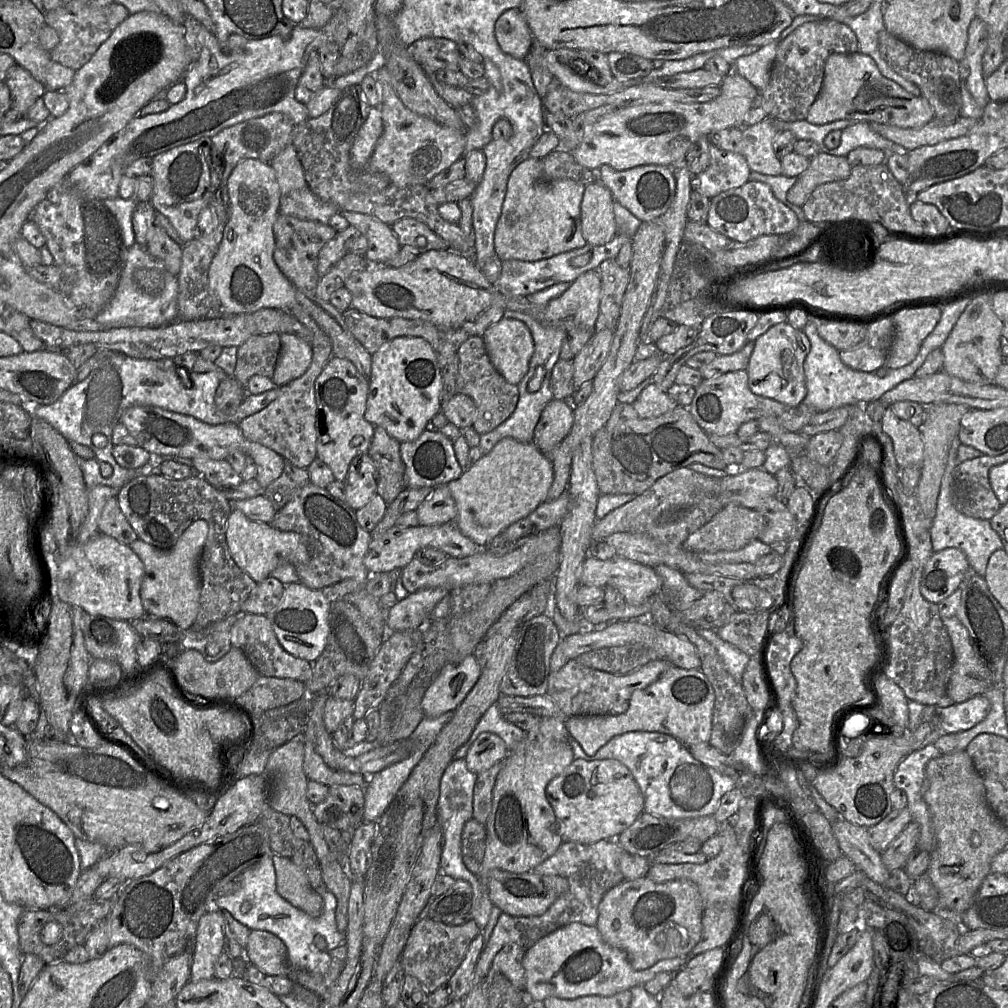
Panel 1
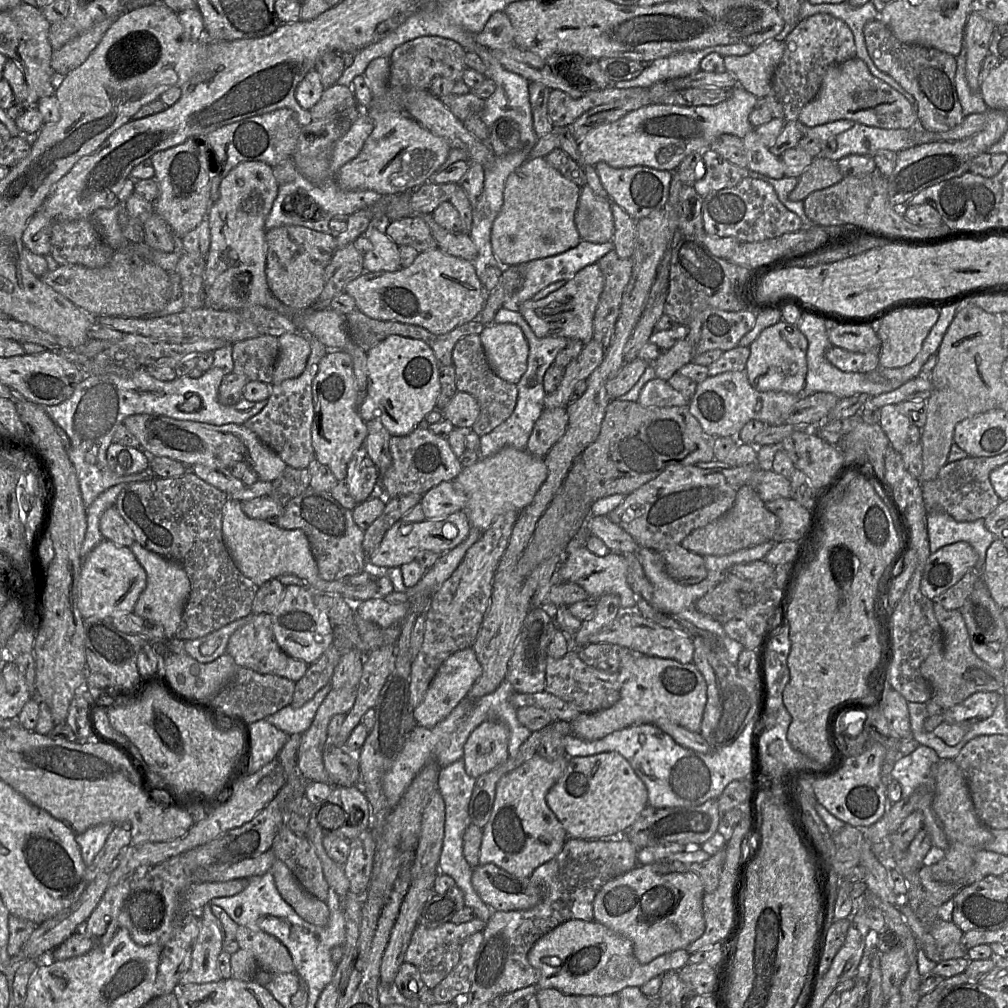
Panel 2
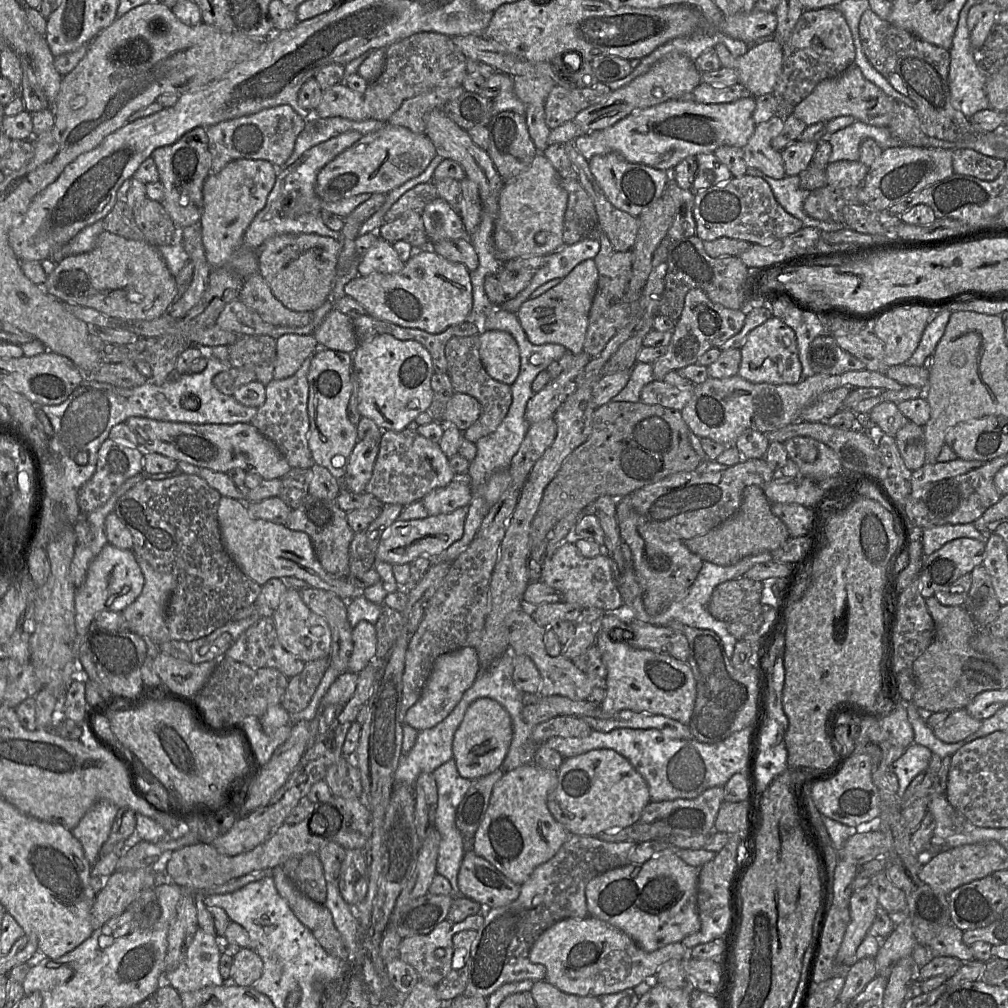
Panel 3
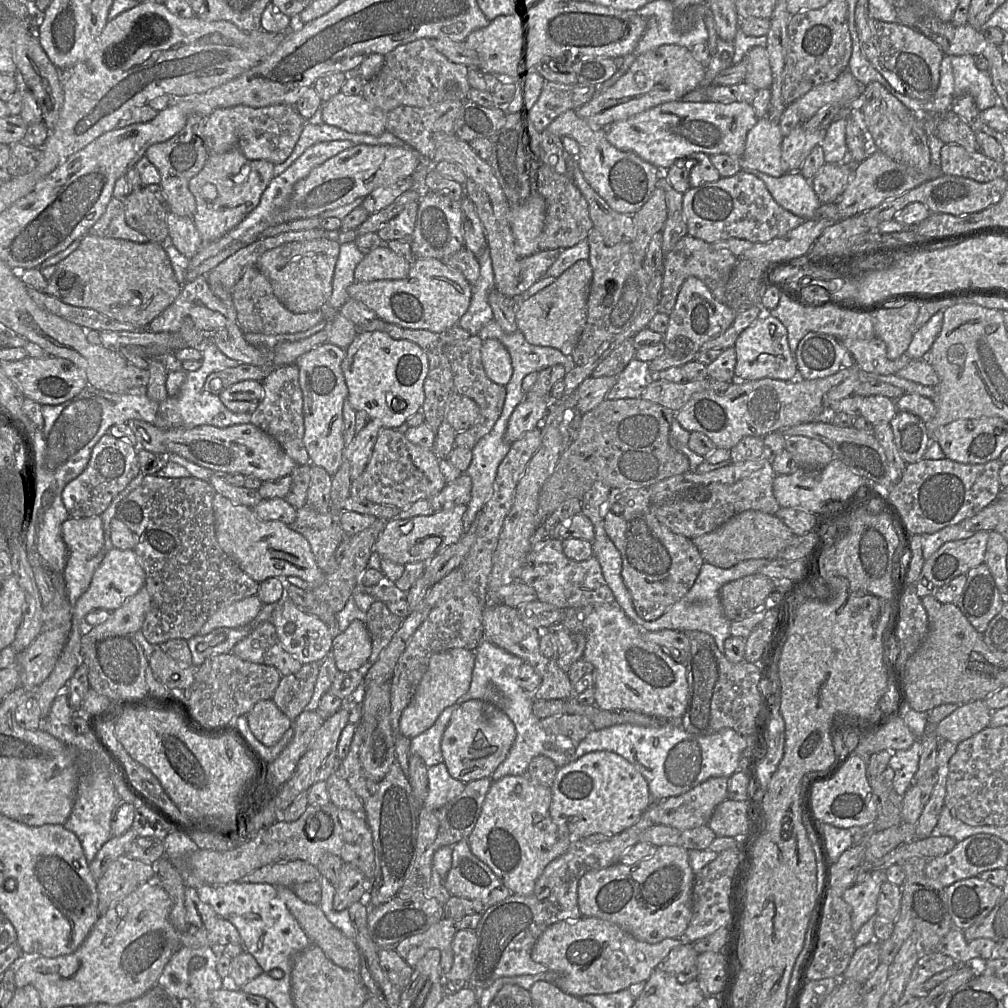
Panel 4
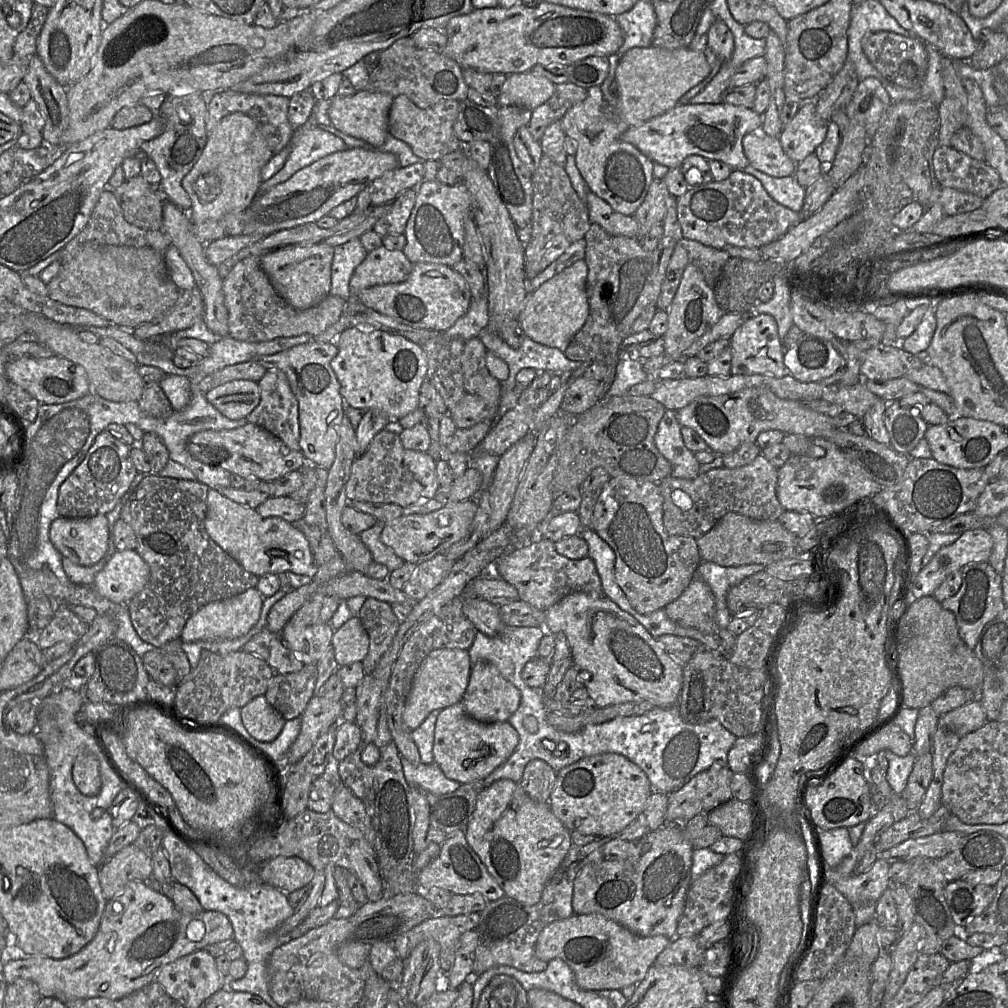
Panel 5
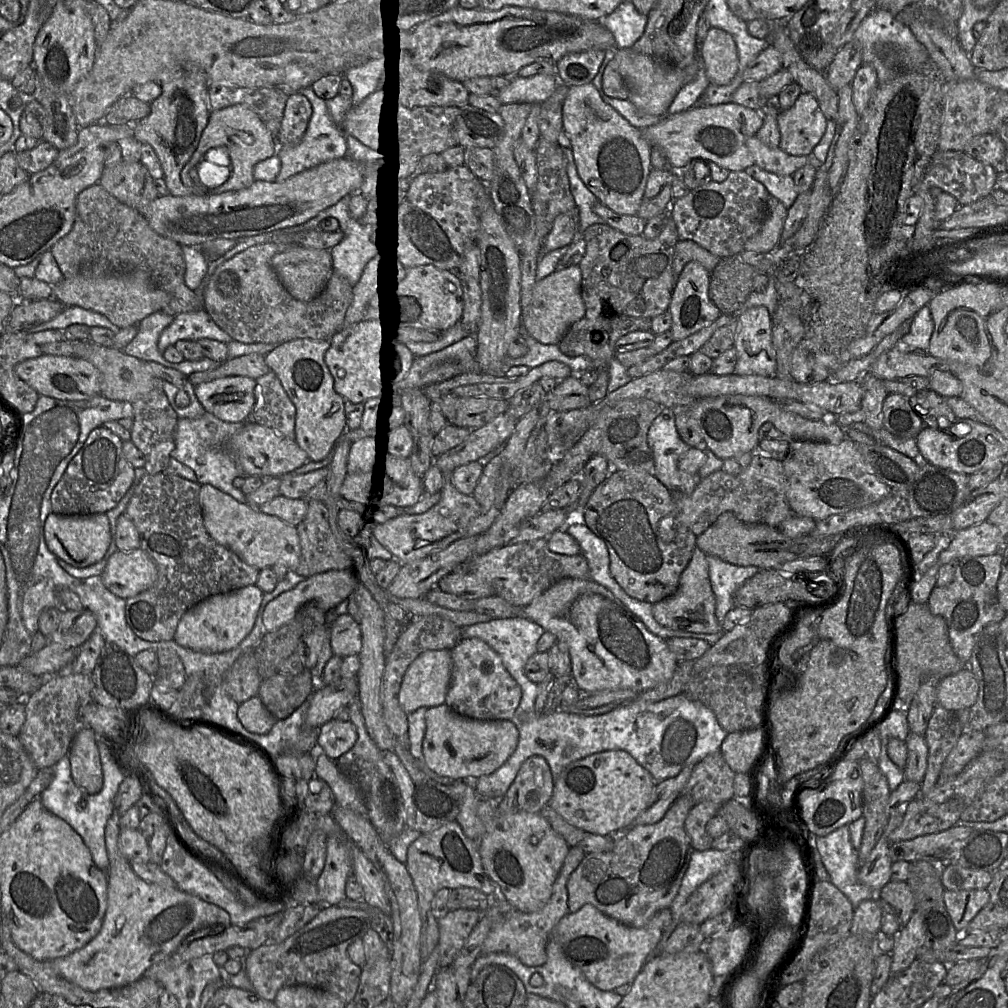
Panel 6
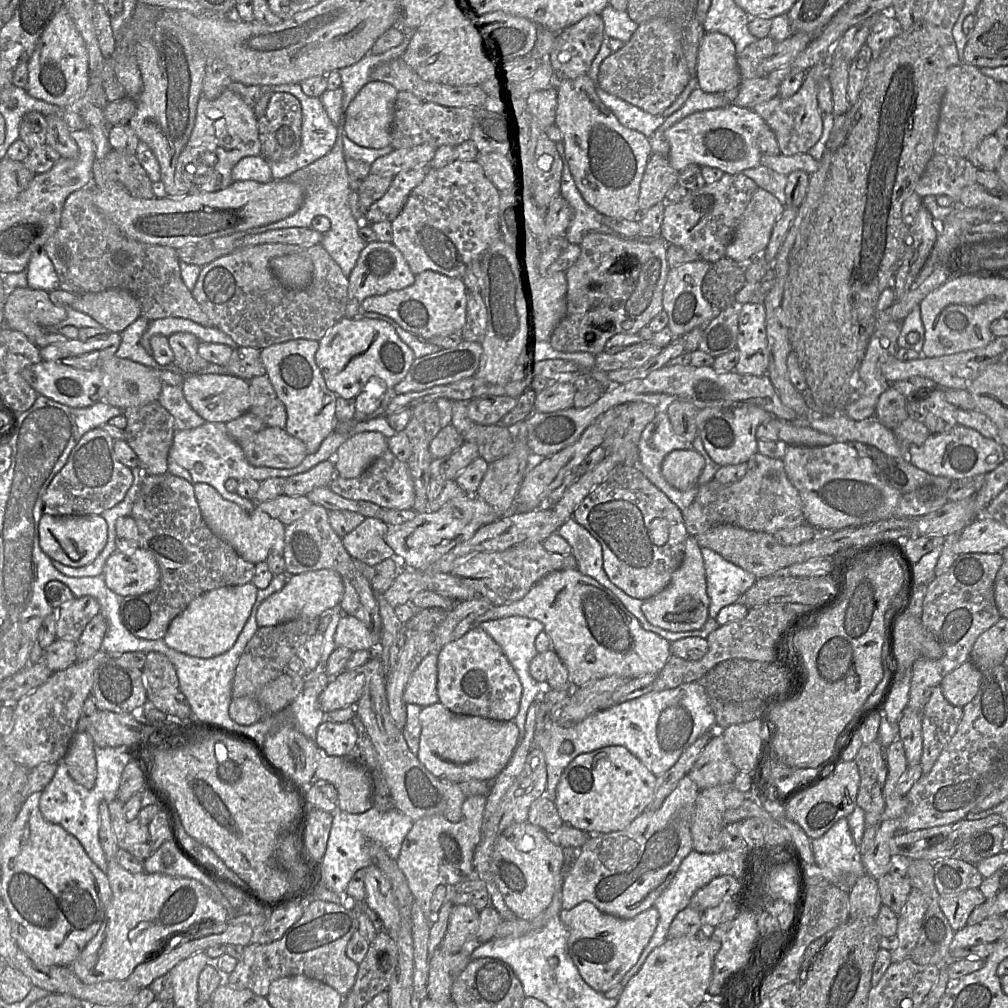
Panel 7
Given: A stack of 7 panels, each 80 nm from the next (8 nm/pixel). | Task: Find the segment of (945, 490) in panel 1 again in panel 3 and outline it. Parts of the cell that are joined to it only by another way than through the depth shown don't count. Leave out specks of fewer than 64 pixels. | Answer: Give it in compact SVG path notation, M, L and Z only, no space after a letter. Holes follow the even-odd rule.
M973 523L944 524L924 529L921 544L925 557L940 549L944 544L957 538L972 538L987 541L986 535L978 531Z

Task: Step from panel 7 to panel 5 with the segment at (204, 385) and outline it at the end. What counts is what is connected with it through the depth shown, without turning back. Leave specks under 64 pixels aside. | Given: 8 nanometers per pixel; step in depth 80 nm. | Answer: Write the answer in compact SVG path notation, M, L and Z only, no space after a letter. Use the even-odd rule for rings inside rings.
M234 380L205 393L207 400L231 420L246 418L260 402L258 383L252 380Z

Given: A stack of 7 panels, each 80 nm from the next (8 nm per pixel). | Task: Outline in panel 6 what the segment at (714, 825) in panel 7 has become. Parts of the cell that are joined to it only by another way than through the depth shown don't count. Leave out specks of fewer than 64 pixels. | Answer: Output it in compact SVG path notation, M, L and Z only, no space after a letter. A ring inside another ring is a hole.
M711 801L696 803L688 813L684 829L694 850L705 851L712 848L713 839L707 834L706 825L717 815L723 804Z

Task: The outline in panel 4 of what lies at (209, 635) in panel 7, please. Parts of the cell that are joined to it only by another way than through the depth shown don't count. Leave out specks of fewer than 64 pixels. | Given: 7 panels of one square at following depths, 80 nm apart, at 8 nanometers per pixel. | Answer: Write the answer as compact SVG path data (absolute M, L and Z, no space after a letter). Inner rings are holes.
M257 595L235 601L213 613L199 630L198 635L207 635L218 628L238 628L251 622L264 604Z

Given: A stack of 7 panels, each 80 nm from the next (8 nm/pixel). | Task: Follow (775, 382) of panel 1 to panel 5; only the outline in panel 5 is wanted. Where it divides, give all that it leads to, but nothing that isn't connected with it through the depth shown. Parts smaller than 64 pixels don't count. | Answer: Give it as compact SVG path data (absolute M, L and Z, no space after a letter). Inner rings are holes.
M769 314L750 315L734 332L730 339L730 347L732 350L732 375L761 374L776 378L789 375L789 370L784 364L785 350L778 334L778 325Z

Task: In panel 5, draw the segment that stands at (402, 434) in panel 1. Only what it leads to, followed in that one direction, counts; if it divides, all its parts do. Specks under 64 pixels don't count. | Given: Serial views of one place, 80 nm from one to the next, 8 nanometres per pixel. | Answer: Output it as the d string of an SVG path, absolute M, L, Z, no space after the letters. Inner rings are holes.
M362 326L347 328L335 341L338 353L330 366L339 382L341 396L349 406L383 411L394 422L418 408L420 388L428 369L421 346L401 335Z

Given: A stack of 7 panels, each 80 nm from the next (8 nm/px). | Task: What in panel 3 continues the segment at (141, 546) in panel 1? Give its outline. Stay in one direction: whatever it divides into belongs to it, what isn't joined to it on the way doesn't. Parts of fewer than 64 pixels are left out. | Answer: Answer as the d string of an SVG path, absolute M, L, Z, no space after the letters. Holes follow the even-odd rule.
M140 556L137 557L144 575L144 587L137 599L122 614L128 623L128 631L141 637L149 637L155 644L169 640L166 626L166 608L175 586L174 579L161 573Z

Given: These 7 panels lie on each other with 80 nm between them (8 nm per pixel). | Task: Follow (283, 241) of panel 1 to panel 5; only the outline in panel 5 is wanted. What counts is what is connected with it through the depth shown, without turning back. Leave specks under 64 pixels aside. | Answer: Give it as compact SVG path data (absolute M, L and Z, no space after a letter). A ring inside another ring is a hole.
M323 242L312 245L287 246L260 257L260 266L276 293L296 310L317 306L330 295L334 247Z

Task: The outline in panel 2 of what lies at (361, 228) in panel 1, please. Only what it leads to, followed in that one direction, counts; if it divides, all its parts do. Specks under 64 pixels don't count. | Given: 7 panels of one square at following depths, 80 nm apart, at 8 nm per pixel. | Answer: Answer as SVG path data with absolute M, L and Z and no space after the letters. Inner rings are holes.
M371 225L363 234L372 244L372 249L363 256L364 272L396 272L402 267L399 246L384 232L383 225Z

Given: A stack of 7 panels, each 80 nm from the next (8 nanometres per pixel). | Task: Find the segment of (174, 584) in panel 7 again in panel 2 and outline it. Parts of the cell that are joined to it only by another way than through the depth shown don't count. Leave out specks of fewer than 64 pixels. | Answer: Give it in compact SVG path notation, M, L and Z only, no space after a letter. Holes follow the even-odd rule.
M187 471L179 477L130 482L118 495L115 507L143 548L178 562L190 581L190 594L184 607L181 622L175 633L180 640L204 637L223 626L252 613L252 603L259 587L236 567L222 535L222 508L228 495Z

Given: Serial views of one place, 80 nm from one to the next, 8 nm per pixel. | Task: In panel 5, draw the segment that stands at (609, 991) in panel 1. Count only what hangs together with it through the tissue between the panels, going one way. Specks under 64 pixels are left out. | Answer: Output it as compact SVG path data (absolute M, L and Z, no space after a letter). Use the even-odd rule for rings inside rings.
M574 914L571 917L555 921L546 926L535 944L535 955L548 963L552 959L562 959L574 972L577 986L582 990L620 990L629 985L637 985L646 976L657 956L670 944L664 935L641 937L617 922L600 914Z

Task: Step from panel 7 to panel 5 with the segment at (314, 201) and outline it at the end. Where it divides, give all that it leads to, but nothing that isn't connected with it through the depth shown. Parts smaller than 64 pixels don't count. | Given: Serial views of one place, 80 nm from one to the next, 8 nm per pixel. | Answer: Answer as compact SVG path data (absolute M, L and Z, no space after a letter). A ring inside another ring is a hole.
M354 238L334 247L331 268L331 295L339 296L345 301L349 299L350 280L355 269L364 261L368 253L360 238Z

